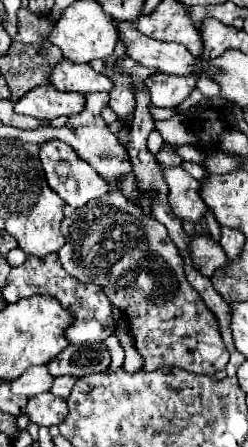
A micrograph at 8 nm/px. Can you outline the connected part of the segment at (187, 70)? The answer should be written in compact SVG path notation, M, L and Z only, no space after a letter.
M116 22L116 28L124 40L128 56L138 64L176 76L200 76L200 60L192 58L184 46L144 38L144 34L136 30L134 22Z

